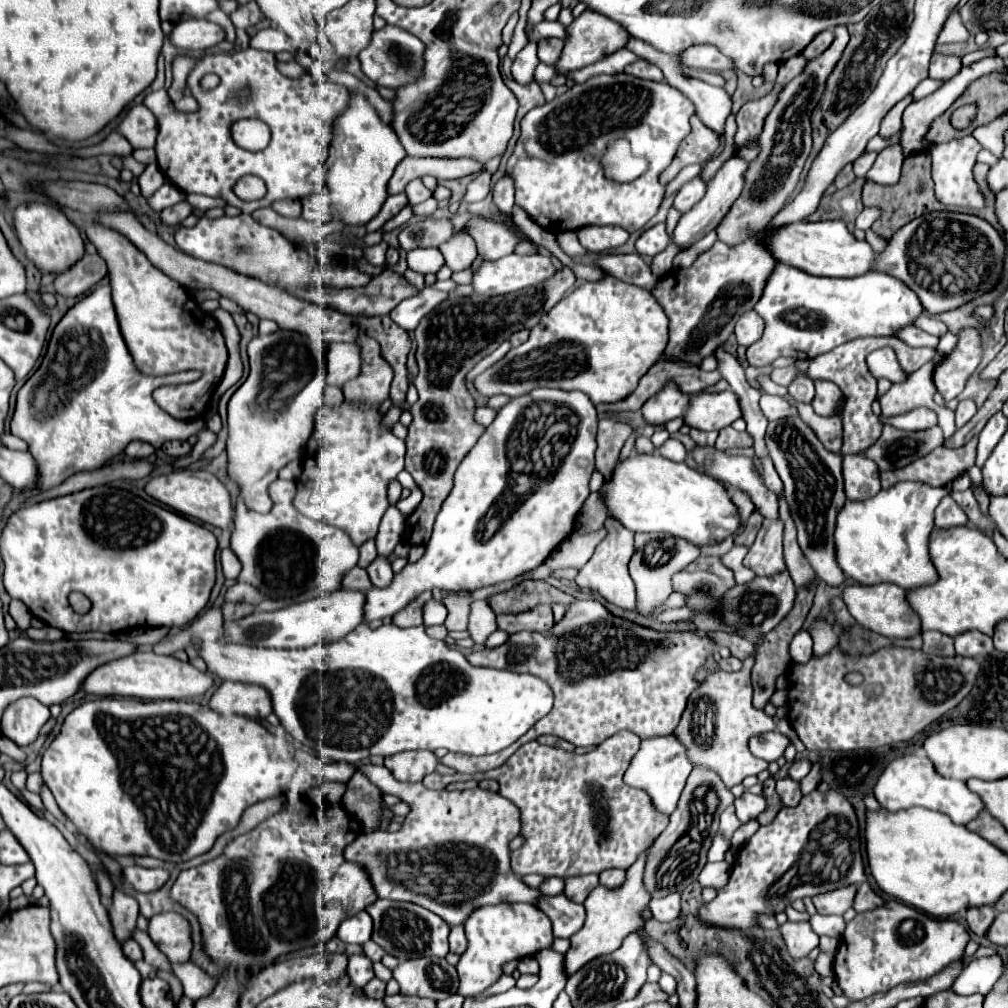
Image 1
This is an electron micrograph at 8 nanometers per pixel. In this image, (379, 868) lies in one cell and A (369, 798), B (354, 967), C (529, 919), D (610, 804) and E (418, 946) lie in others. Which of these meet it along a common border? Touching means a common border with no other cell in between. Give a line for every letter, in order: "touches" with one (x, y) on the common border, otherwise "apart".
A: touches (370, 781)
B: apart
C: touches (499, 904)
D: touches (516, 806)
E: touches (418, 905)

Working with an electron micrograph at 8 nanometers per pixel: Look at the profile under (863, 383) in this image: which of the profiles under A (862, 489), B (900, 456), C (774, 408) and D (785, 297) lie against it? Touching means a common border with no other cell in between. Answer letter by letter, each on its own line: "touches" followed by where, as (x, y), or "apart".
A: touches (853, 453)
B: touches (876, 439)
C: apart
D: touches (851, 340)

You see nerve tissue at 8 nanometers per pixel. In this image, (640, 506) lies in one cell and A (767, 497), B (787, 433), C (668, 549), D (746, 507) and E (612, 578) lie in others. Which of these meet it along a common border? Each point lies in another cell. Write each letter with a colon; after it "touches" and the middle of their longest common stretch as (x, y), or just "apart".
A: touches (716, 478)
B: apart
C: touches (669, 534)
D: touches (736, 505)
E: touches (621, 523)

